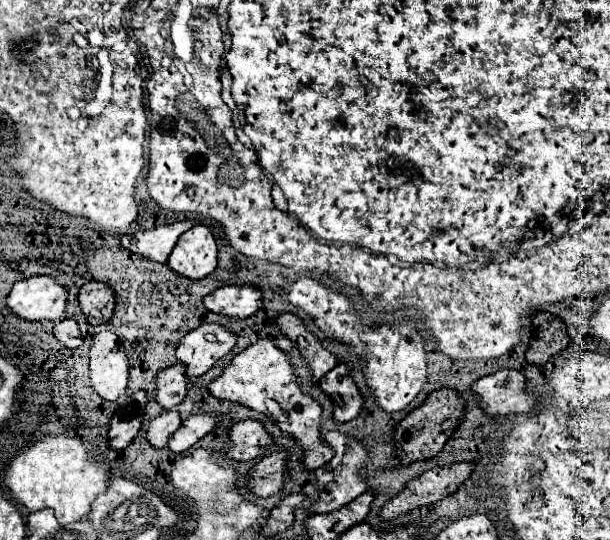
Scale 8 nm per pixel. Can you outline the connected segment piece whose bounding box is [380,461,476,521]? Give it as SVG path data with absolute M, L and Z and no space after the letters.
M460 461L430 469L422 473L418 479L410 481L402 493L398 493L392 501L388 501L382 509L382 519L394 519L410 509L440 501L454 493L474 471L474 461Z

